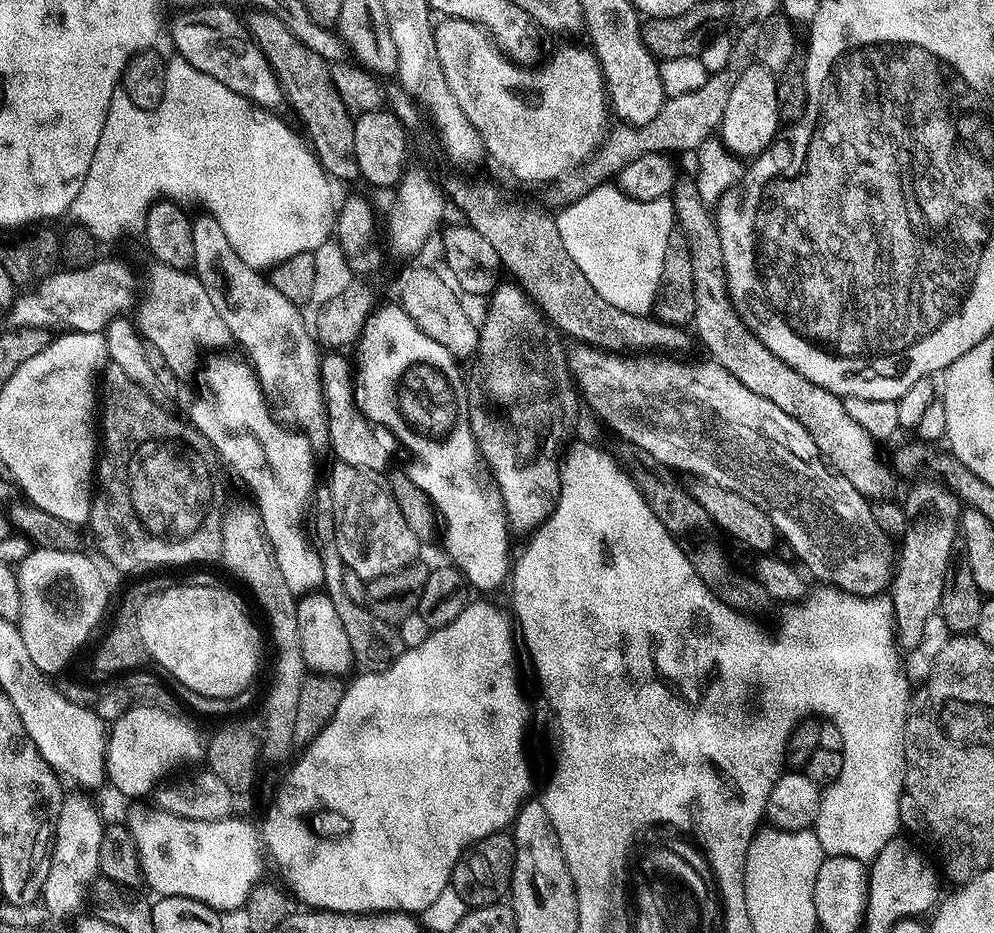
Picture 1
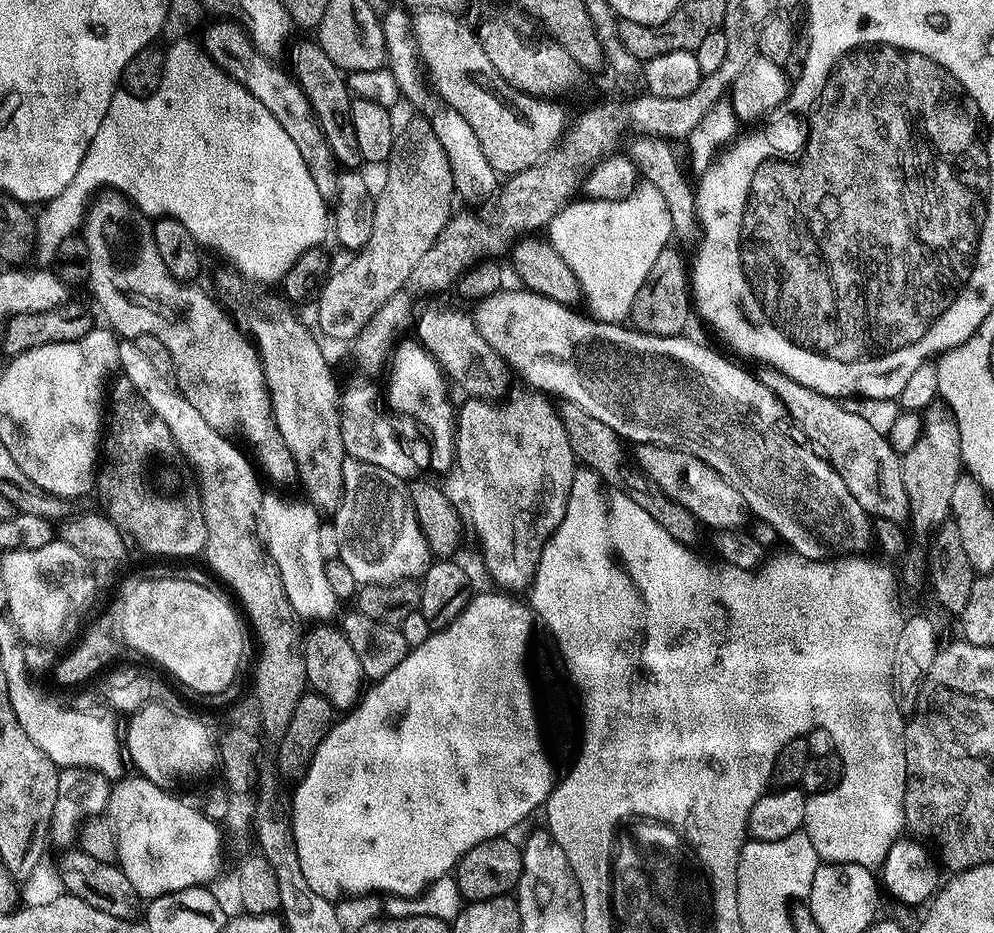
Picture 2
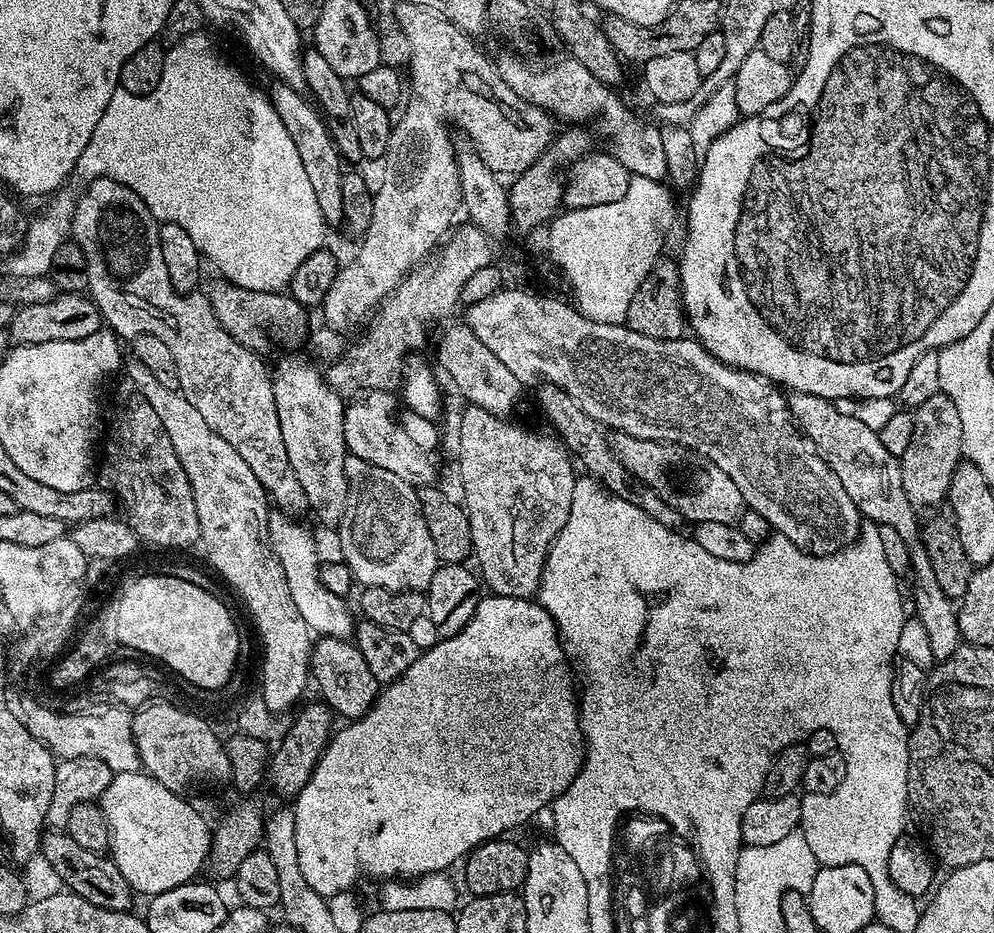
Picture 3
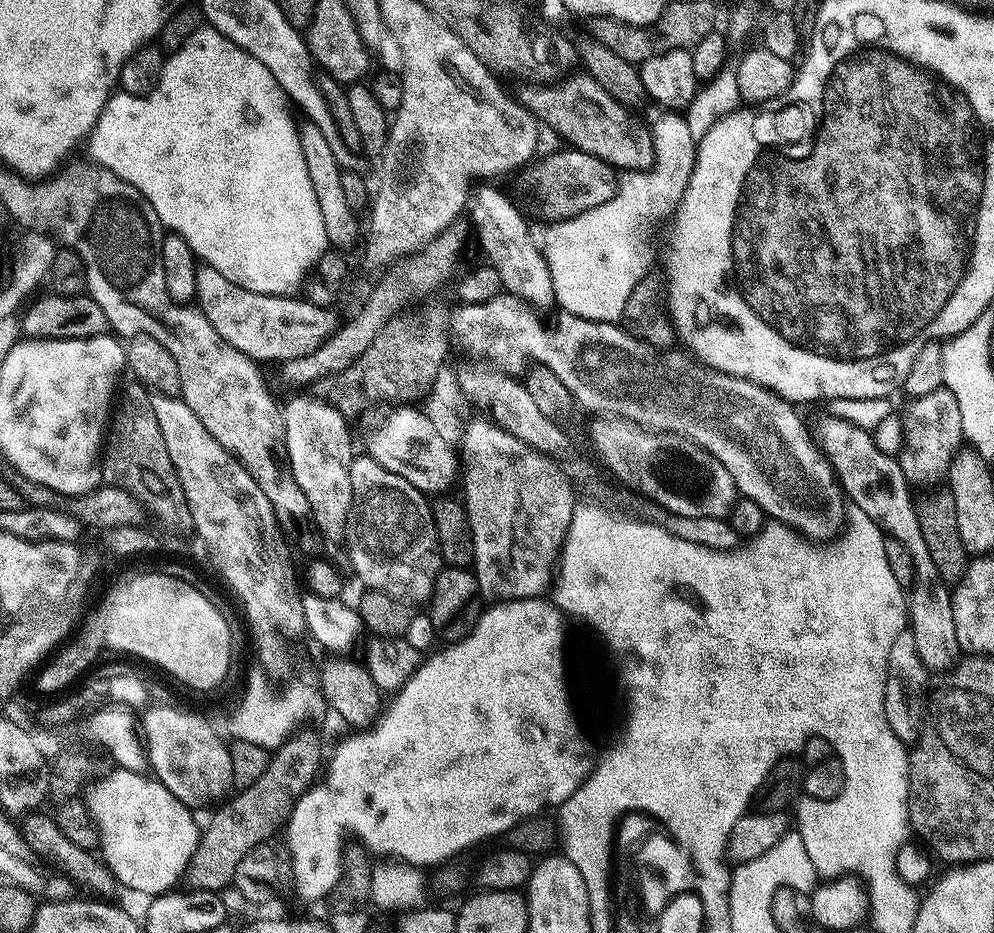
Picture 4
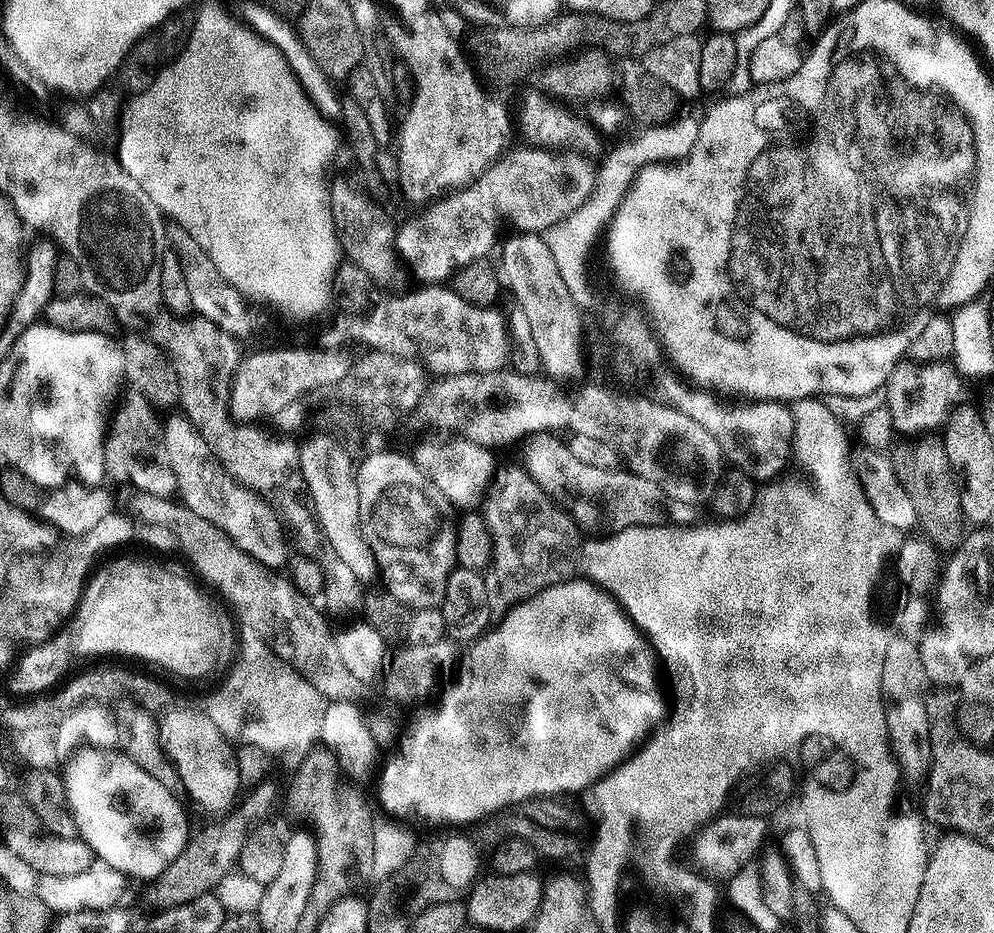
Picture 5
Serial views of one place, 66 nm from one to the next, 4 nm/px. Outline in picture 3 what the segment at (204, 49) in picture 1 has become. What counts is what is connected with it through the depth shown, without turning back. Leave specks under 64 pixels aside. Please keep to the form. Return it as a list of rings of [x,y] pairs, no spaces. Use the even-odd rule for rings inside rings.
[[[281,82],[276,86],[277,88],[270,92],[272,105],[278,116],[282,118],[288,133],[294,138],[294,146],[298,146],[302,167],[306,169],[306,178],[310,178],[310,186],[314,186],[318,206],[324,215],[324,223],[328,226],[341,223],[344,220],[342,190],[340,189],[342,167],[340,168],[340,152],[332,145],[332,136],[328,133],[327,126],[329,125],[303,91],[296,91]]]

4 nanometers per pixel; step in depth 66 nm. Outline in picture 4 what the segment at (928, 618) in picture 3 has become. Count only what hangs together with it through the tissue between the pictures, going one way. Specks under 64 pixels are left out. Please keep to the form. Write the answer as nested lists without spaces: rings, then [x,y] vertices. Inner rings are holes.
[[[825,415],[823,419],[818,440],[832,471],[840,481],[845,497],[864,511],[880,527],[881,532],[893,540],[900,540],[902,546],[910,550],[916,574],[907,593],[908,615],[919,657],[925,668],[931,671],[949,671],[955,667],[962,654],[954,625],[952,594],[942,574],[938,574],[938,566],[934,566],[930,550],[926,550],[926,538],[922,538],[922,526],[918,526],[914,496],[912,500],[912,492],[908,489],[911,488],[910,482],[902,474],[899,459],[882,454],[882,450],[874,446],[871,432],[854,426],[854,422],[829,415]]]

